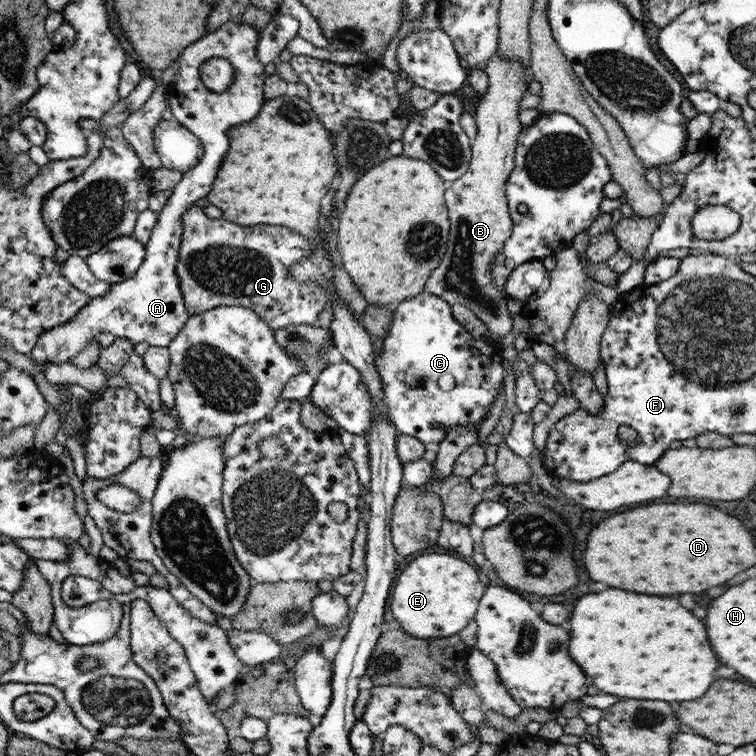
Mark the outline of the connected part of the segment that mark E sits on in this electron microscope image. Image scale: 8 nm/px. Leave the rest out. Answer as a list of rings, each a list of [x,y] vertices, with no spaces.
[[[445,553],[418,555],[398,576],[390,610],[406,633],[418,639],[450,637],[474,619],[485,586],[468,562]]]

